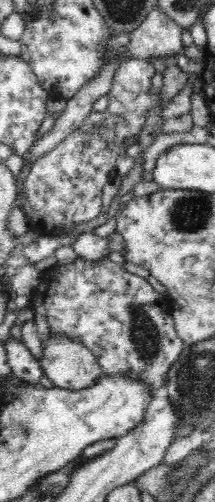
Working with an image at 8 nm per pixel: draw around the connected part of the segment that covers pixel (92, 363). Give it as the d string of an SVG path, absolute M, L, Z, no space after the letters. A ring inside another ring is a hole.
M51 334L42 346L40 366L55 387L81 390L91 387L101 378L103 373L96 356L83 344L63 335Z

